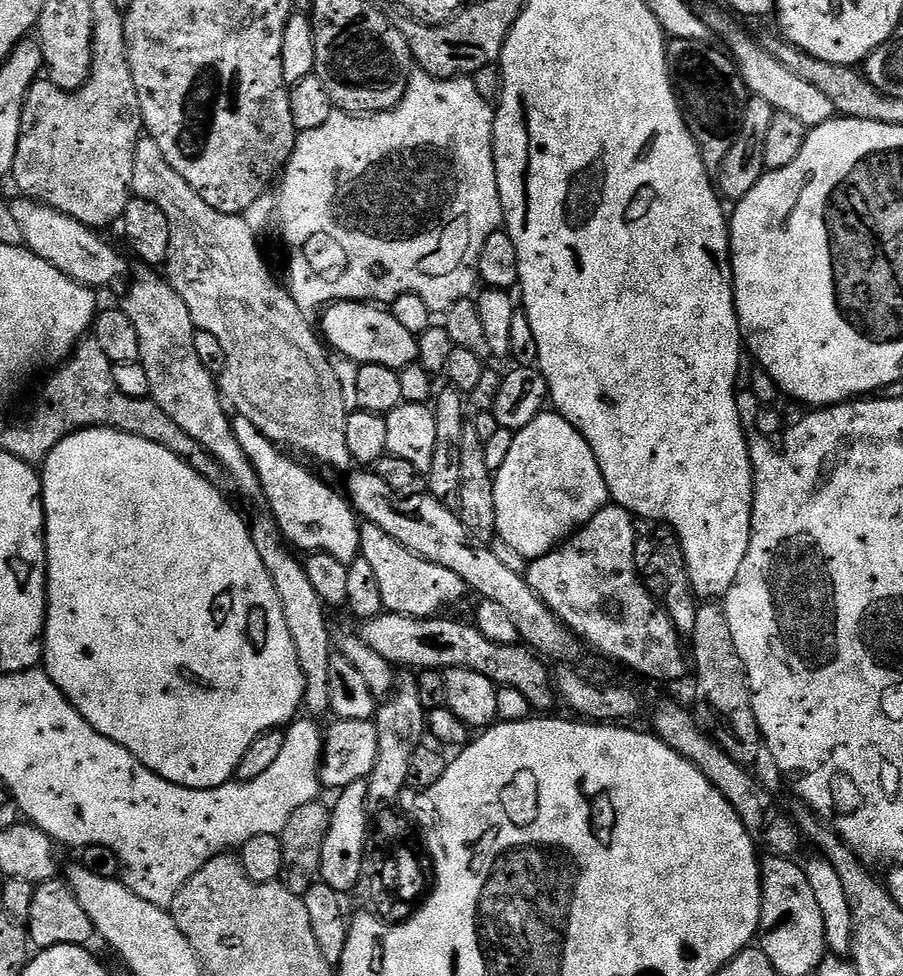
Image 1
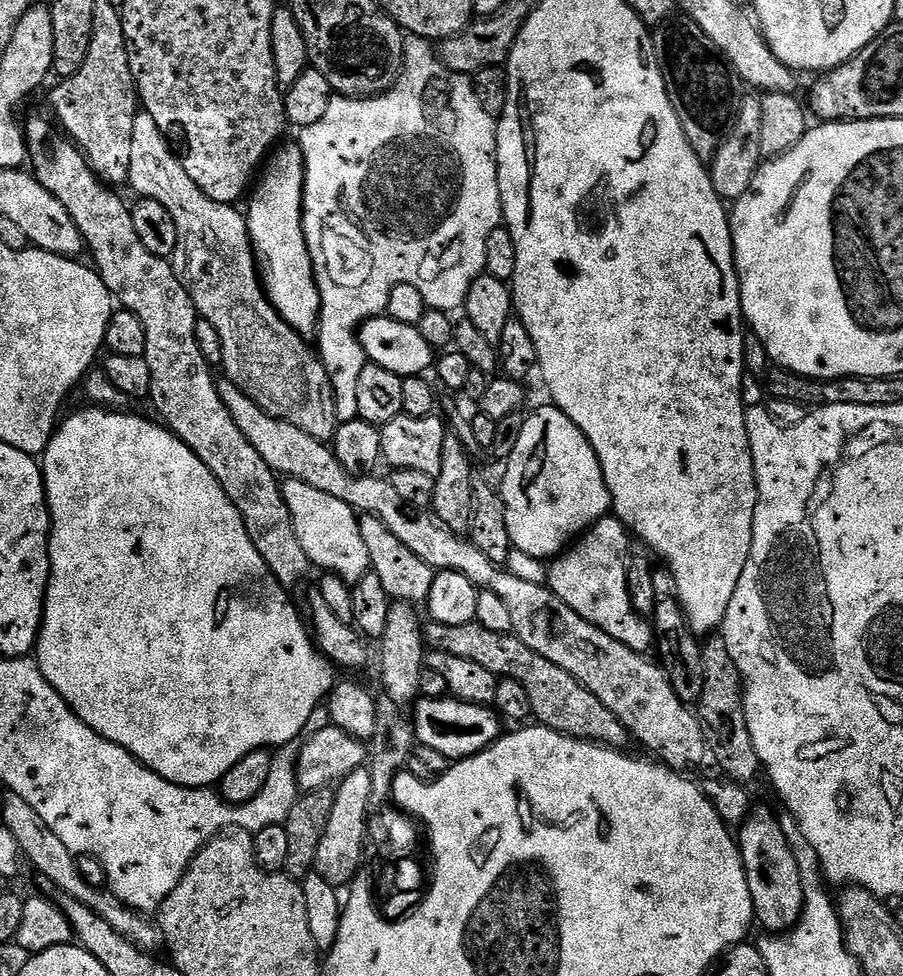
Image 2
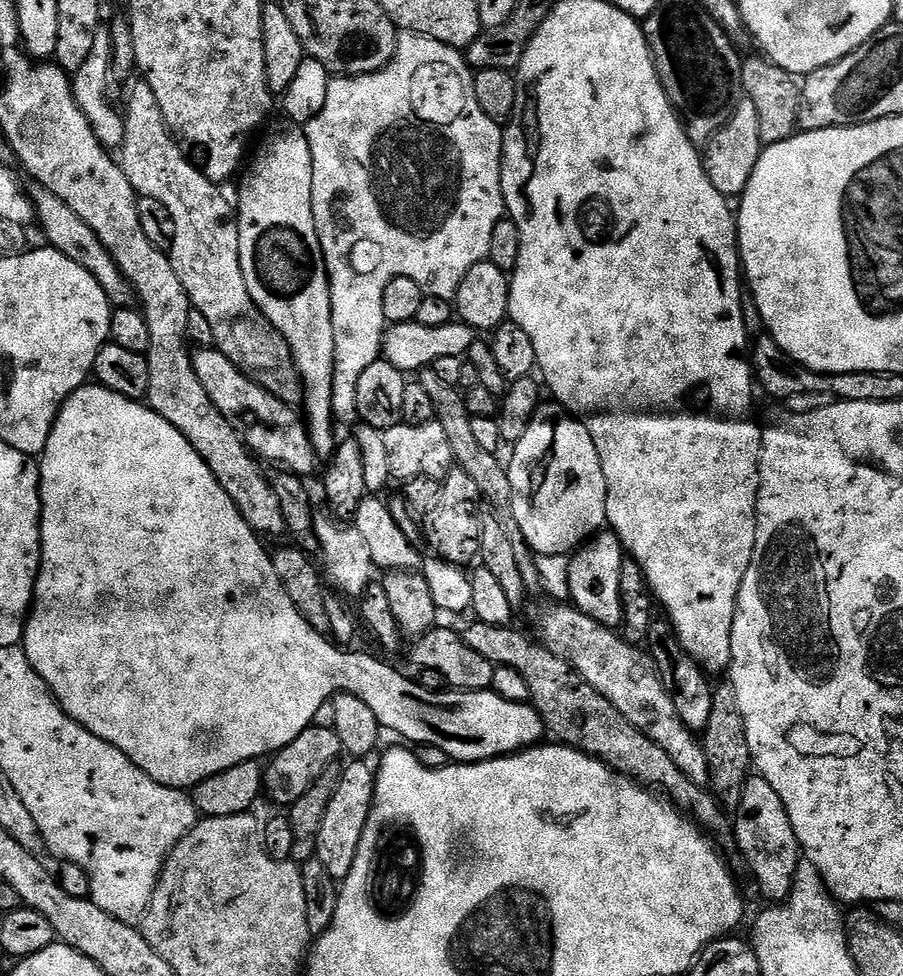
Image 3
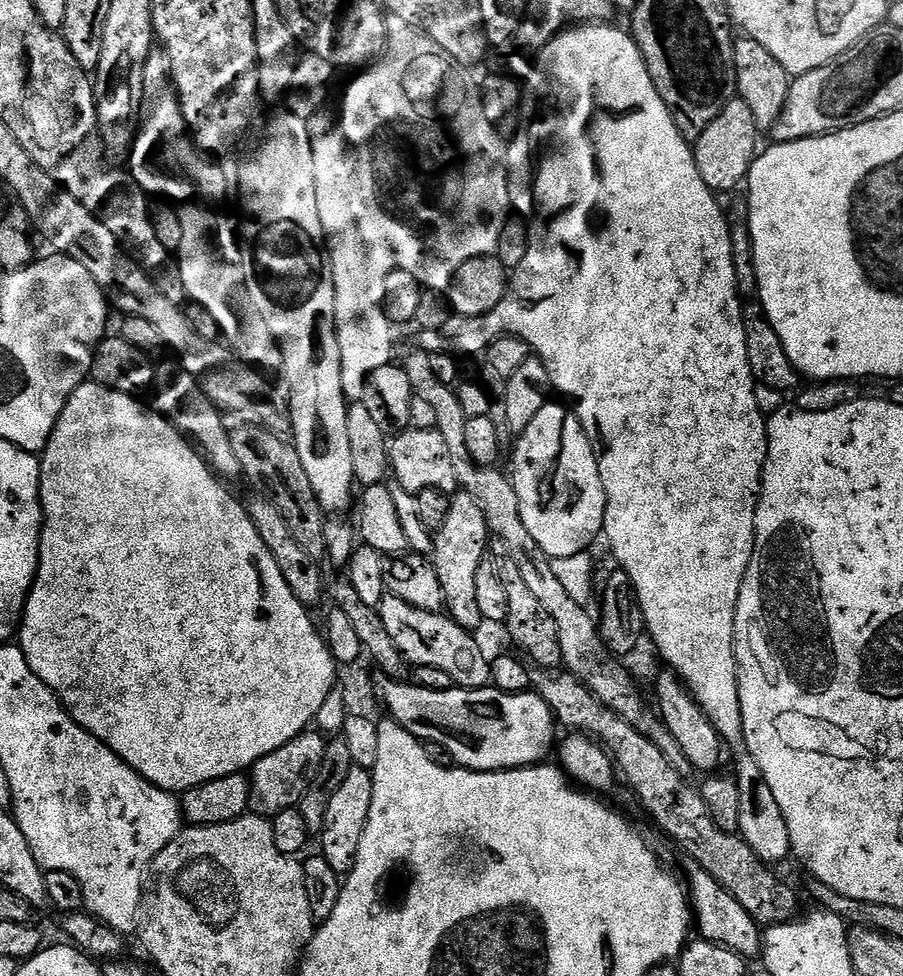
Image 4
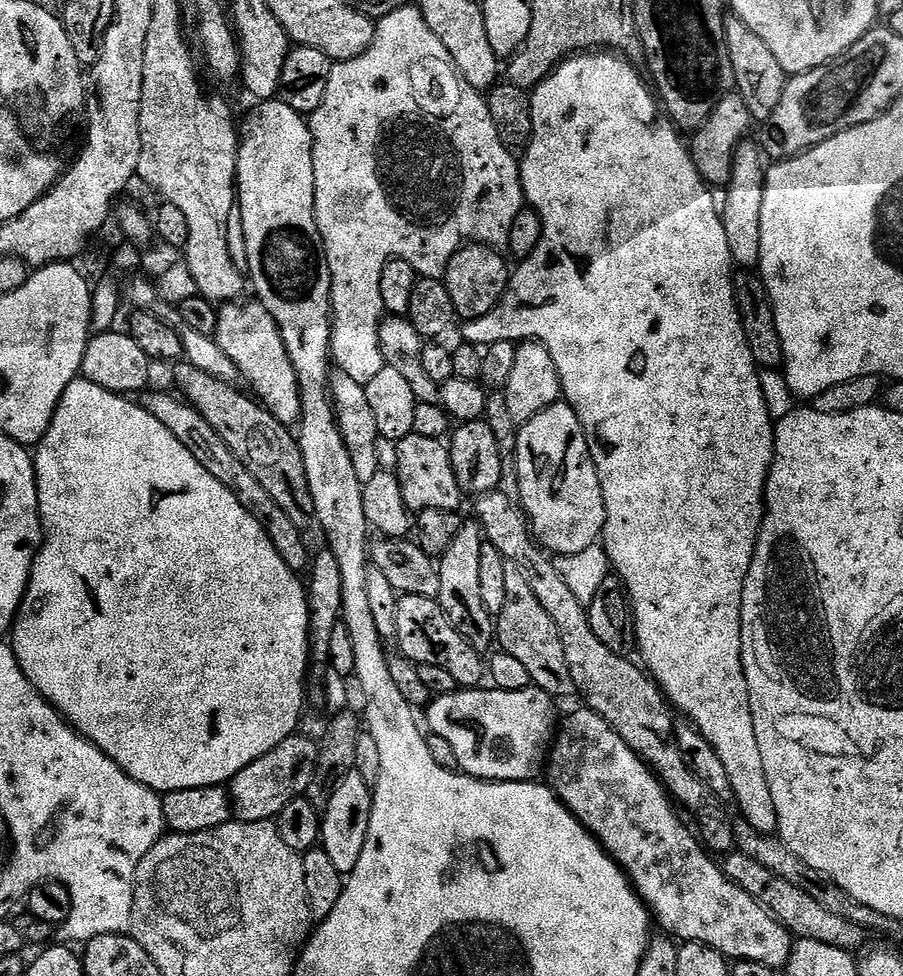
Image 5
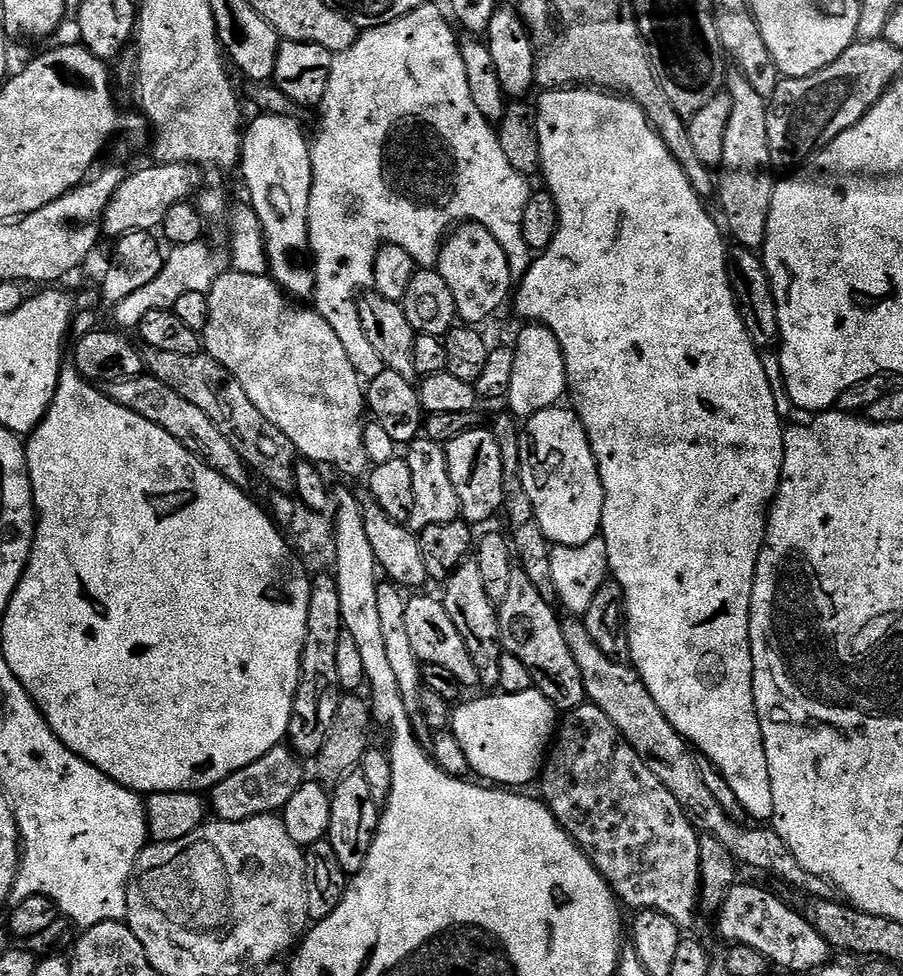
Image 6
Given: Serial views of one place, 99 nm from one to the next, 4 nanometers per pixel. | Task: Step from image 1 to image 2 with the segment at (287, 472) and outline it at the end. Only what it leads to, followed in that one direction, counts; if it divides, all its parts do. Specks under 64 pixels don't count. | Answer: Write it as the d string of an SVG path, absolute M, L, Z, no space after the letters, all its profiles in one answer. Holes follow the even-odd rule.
M285 479L282 484L284 501L292 515L294 534L298 534L298 542L302 542L302 550L306 550L309 565L316 564L325 573L337 576L349 586L372 571L370 554L366 550L366 542L362 539L360 516L353 508L346 506L334 494L322 494L322 490L314 490L314 486L306 486L306 482Z

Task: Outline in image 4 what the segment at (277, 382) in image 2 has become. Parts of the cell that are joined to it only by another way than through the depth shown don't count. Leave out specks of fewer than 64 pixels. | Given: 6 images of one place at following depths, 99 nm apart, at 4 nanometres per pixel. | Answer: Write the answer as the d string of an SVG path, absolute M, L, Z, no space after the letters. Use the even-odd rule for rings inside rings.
M153 50L150 54L150 58L146 58L146 66L144 67L144 73L142 74L142 98L140 99L140 114L138 117L138 127L136 130L136 140L132 144L132 150L130 153L130 161L132 160L132 168L130 167L130 174L138 182L138 186L144 189L145 192L151 194L156 198L163 198L169 202L175 202L177 205L183 206L180 208L180 217L182 218L182 246L178 253L178 267L180 270L180 277L182 278L182 286L184 287L185 297L191 303L198 306L206 306L208 313L213 316L214 322L218 322L220 327L220 334L223 343L227 347L231 348L235 352L239 360L243 360L244 363L252 365L257 370L269 370L268 368L276 368L276 370L283 369L284 363L282 362L282 354L280 353L280 347L278 342L274 338L274 334L270 334L270 326L266 326L266 322L262 322L262 314L258 314L258 310L250 302L248 297L248 291L244 283L246 282L246 274L244 273L244 254L241 245L238 243L237 233L234 231L234 224L227 220L222 213L216 208L211 208L208 204L220 204L224 200L224 195L228 192L228 180L224 177L224 172L216 164L211 164L211 159L205 158L198 151L195 144L190 139L190 133L186 125L184 125L184 115L180 109L180 99L176 96L176 87L172 84L172 74L168 71L168 59L164 57L163 51ZM187 200L205 200L208 204L188 204L184 205Z

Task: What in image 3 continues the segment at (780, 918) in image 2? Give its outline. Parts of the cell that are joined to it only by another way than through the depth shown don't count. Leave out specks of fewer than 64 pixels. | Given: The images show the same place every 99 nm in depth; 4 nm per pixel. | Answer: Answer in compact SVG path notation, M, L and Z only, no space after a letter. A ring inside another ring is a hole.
M758 774L749 775L742 790L742 802L734 810L734 844L737 849L740 847L740 852L744 855L761 894L768 902L784 901L790 895L790 886L794 886L794 870L798 868L802 859L800 843L790 826L790 814L786 814L786 806L782 806L782 798L778 798L774 786L770 786L770 782L766 782L766 778Z

